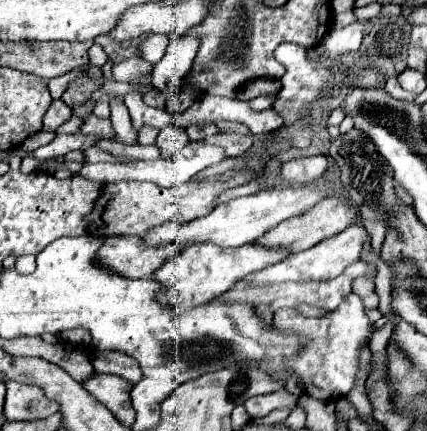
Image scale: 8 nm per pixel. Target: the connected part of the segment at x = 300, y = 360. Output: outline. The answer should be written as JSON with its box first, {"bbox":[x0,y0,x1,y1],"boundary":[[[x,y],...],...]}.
{"bbox":[274,294,376,400],"boundary":[[[350,294],[334,312],[324,318],[304,318],[296,310],[276,310],[274,324],[280,330],[294,330],[304,338],[304,346],[298,356],[290,362],[290,370],[302,374],[304,392],[320,400],[336,400],[336,394],[350,394],[356,386],[356,376],[360,370],[360,350],[370,344],[376,332],[374,324],[364,312],[362,300]]]}

